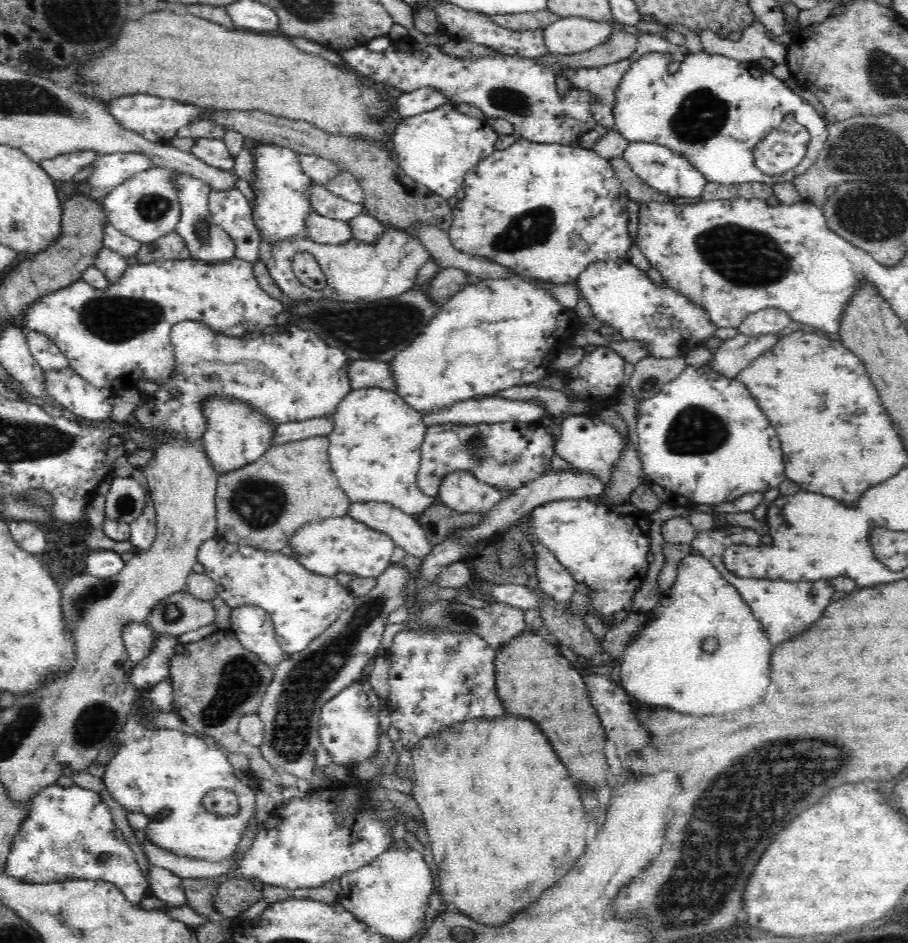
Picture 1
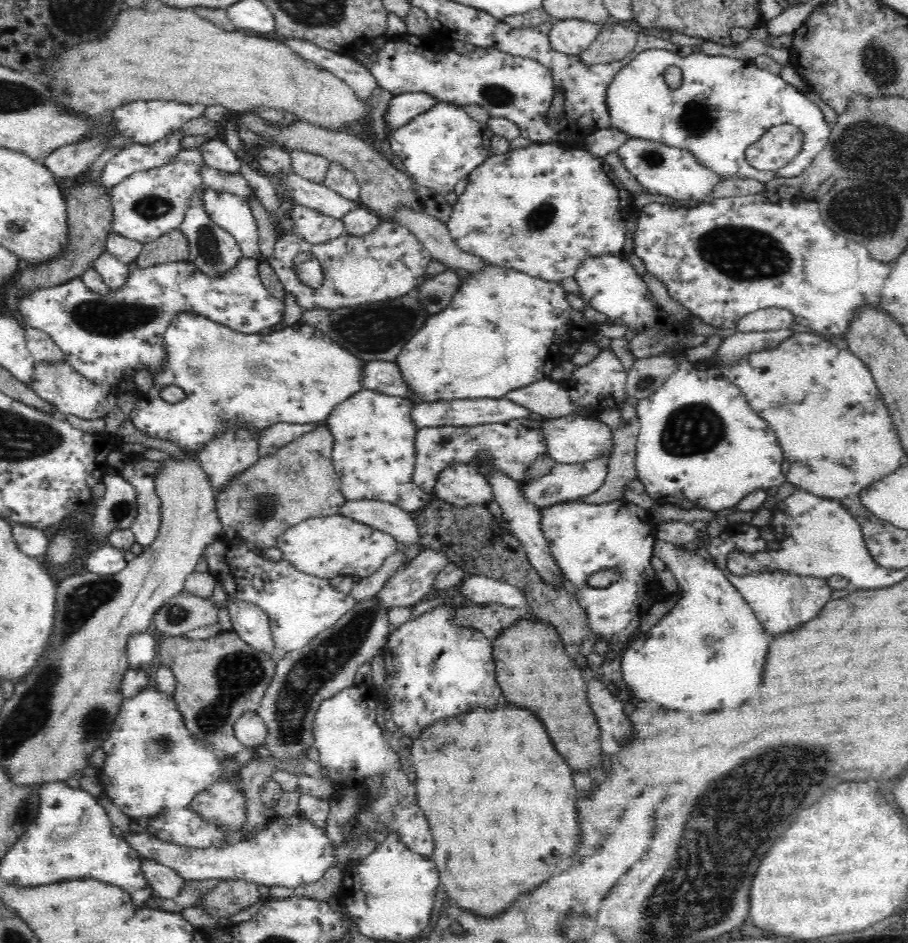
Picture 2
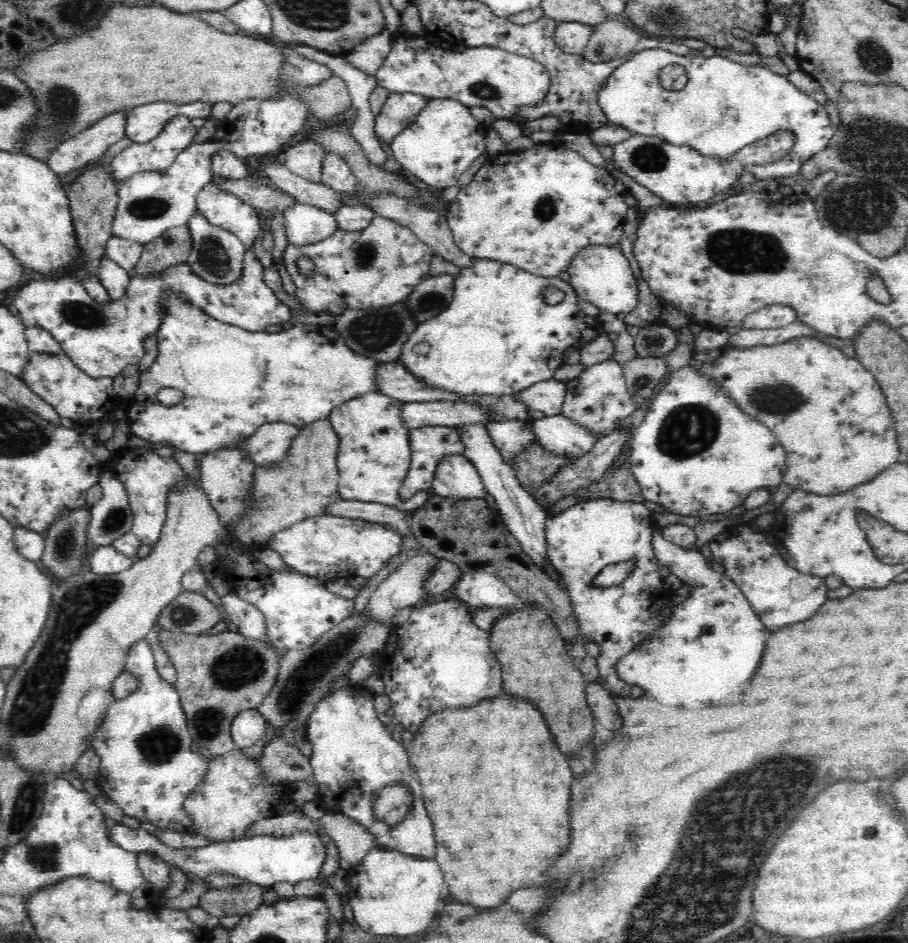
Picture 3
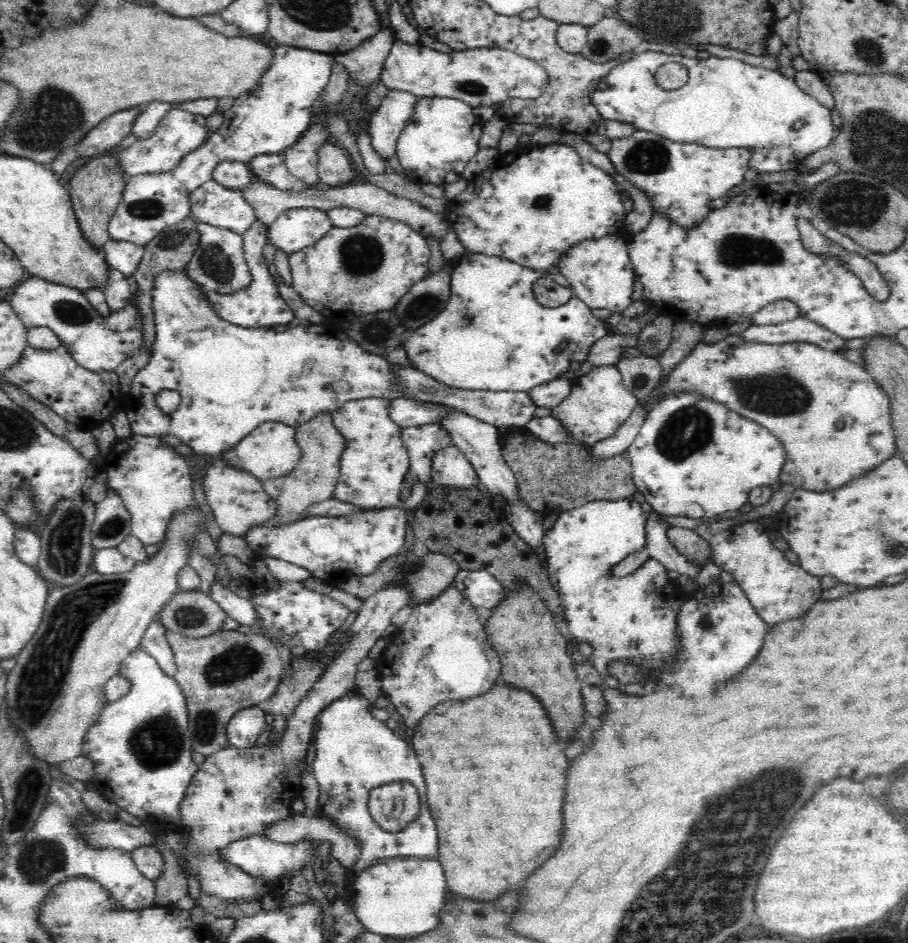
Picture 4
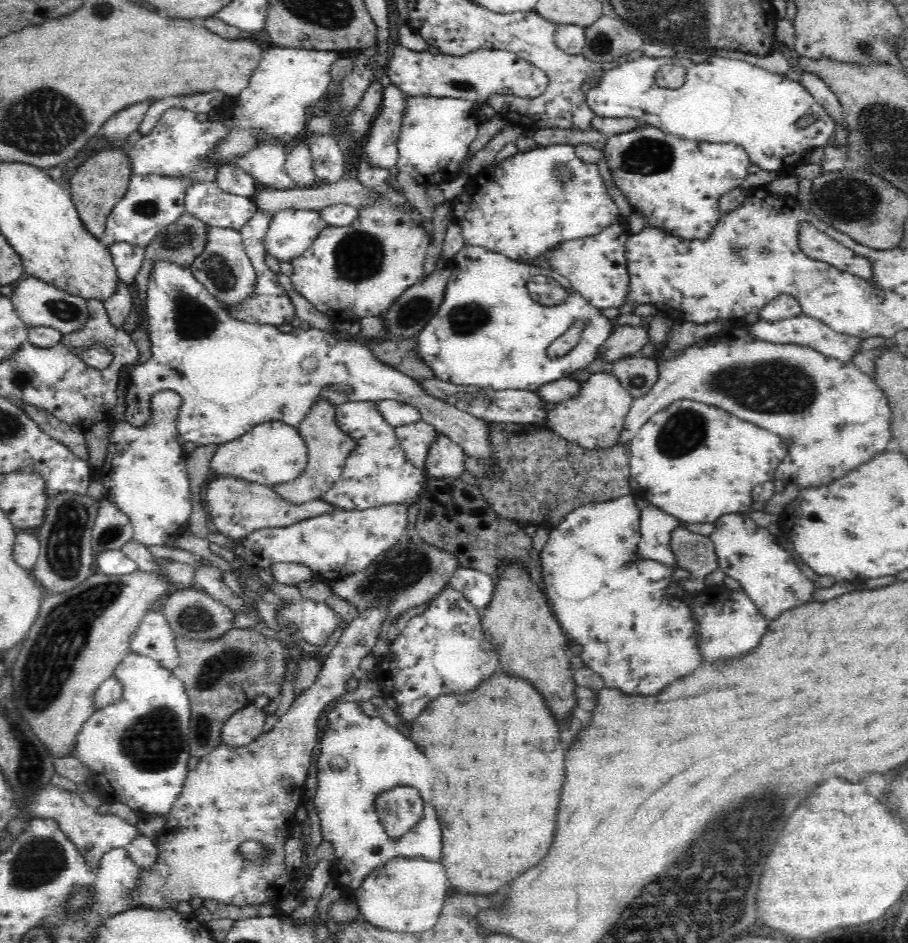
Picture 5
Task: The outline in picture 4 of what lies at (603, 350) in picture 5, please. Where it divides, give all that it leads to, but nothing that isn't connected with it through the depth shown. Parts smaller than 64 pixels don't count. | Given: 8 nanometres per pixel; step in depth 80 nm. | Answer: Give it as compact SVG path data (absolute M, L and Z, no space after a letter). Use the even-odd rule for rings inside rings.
M620 333L608 334L600 337L598 342L590 346L590 352L586 354L586 360L593 366L618 365L620 356L624 352L624 346L636 345L636 335L622 335Z

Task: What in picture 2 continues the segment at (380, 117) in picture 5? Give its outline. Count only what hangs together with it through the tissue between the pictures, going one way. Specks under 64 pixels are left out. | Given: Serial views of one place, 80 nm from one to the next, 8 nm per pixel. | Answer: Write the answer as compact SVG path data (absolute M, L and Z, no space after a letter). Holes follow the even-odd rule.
M408 92L395 95L389 102L387 122L394 131L408 124L415 116L428 112L438 101L429 92Z

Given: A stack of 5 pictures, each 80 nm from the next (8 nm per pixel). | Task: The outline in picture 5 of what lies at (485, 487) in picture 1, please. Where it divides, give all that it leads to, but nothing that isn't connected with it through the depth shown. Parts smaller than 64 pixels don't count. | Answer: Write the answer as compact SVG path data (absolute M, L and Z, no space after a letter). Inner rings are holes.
M442 434L431 444L425 464L426 474L438 480L461 481L466 457L458 444Z

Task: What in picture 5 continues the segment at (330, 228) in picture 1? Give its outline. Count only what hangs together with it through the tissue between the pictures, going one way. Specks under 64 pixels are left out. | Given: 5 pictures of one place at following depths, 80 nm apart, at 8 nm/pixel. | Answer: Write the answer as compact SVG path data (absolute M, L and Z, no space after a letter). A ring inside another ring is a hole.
M287 208L273 216L266 236L266 251L281 262L302 255L327 226L320 211Z

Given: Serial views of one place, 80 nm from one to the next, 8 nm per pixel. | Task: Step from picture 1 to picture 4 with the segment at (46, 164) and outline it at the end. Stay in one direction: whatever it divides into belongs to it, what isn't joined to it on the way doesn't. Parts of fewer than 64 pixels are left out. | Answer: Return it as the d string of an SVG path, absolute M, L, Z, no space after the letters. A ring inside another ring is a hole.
M134 107L120 111L104 118L98 126L89 130L80 142L70 148L64 148L52 162L48 164L56 174L62 174L68 166L78 159L94 159L104 151L116 146L130 133L136 114L140 114L142 107Z

